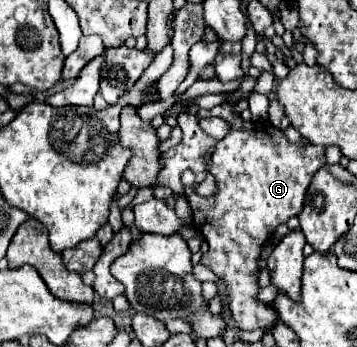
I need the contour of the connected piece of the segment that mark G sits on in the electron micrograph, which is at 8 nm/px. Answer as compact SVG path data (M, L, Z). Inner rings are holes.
M222 104L218 108L212 108L212 110L208 110L208 116L202 116L202 118L210 118L210 116L224 118L230 124L230 132L222 140L217 141L208 136L200 128L198 116L191 116L186 112L178 115L177 122L182 130L182 140L178 145L162 154L161 162L164 164L164 168L162 168L160 176L158 176L158 184L168 186L170 190L174 190L178 194L184 194L188 198L190 208L192 208L194 228L206 236L206 242L210 246L210 250L206 254L202 254L200 262L204 266L208 266L220 278L220 282L226 286L226 292L228 292L228 298L230 298L230 314L232 314L234 322L242 330L270 328L270 326L276 324L278 316L270 306L260 304L256 300L256 294L258 294L258 260L260 260L262 244L276 232L276 228L280 224L286 224L288 218L298 216L302 212L304 196L306 196L308 184L312 182L312 176L326 164L326 148L324 146L314 146L314 144L306 144L306 146L292 144L292 142L288 142L284 132L274 128L268 120L256 122L256 124L246 122L240 116L234 114L234 106L230 106L230 104ZM210 146L214 146L214 156L212 156L212 166L206 168L204 160L202 160L202 154ZM184 170L192 170L196 174L196 182L190 188L186 188L180 182L180 176L182 176ZM208 172L212 172L212 176L216 178L216 194L206 200L206 198L196 194L196 186L206 178Z

